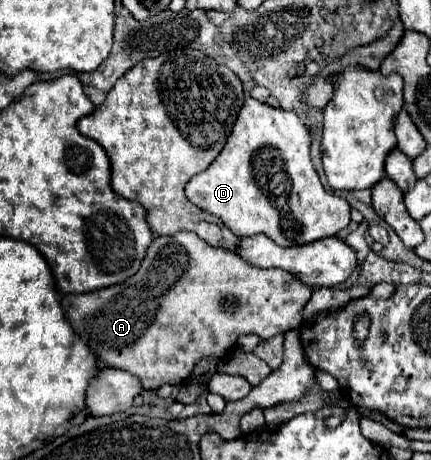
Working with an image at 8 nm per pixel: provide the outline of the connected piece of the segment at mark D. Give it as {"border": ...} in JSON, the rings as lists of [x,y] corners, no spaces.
{"border":[[[247,98],[227,144],[205,172],[193,176],[187,182],[185,194],[189,202],[221,218],[223,224],[239,238],[267,234],[279,246],[295,246],[335,236],[339,230],[349,226],[351,208],[345,198],[329,194],[321,186],[321,180],[309,158],[309,148],[311,148],[309,130],[297,118],[297,114],[281,108],[271,108],[269,104],[263,104],[255,98]]]}

